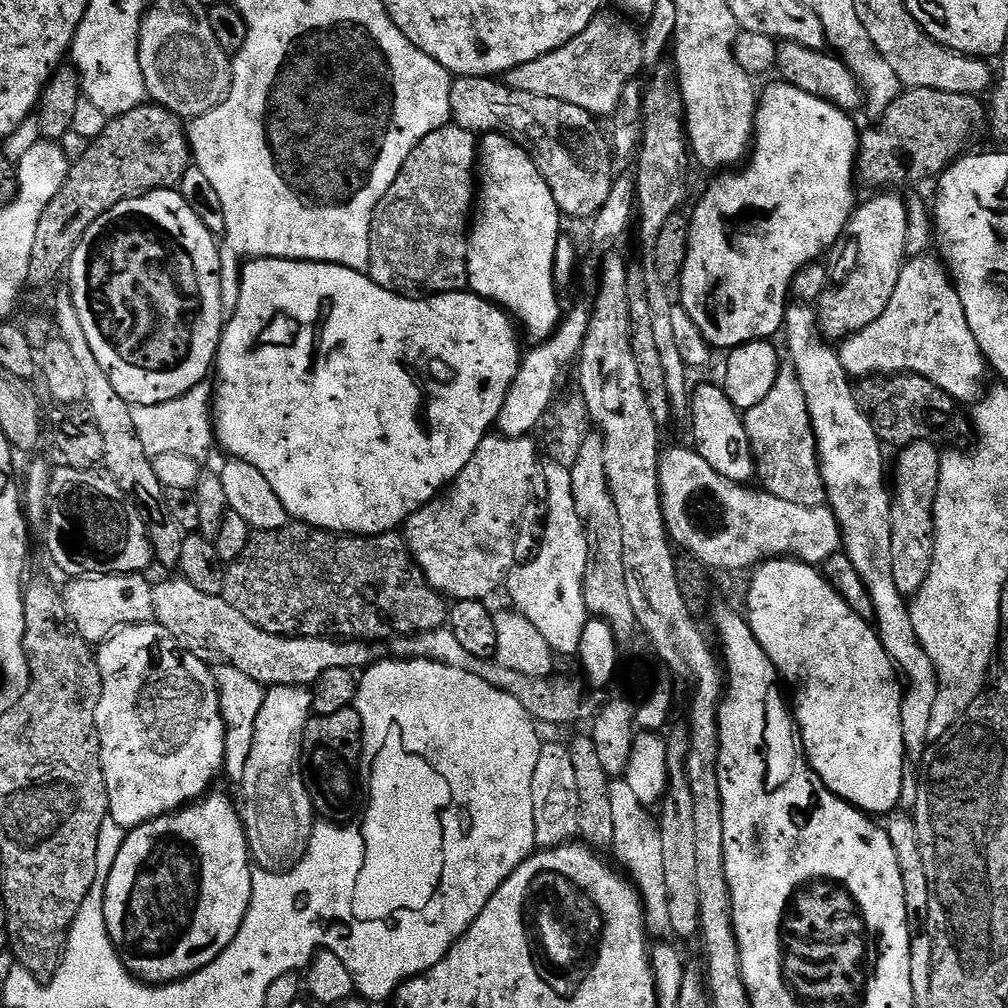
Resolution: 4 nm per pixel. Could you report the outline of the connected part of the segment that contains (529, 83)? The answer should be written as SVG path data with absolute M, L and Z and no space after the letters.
M615 11L607 12L595 16L590 26L586 26L578 38L566 42L566 46L542 58L534 58L534 62L522 62L522 66L507 72L508 85L522 90L522 94L570 102L570 106L578 106L597 118L611 117L622 98L622 90L626 90L626 82L637 79L644 68L644 38L635 23Z

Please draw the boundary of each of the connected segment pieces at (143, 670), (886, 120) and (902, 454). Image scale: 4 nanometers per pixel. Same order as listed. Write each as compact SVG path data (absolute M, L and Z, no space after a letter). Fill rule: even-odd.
M158 622L129 624L113 632L99 645L95 657L104 683L96 729L108 791L108 815L118 826L131 830L201 799L211 789L212 779L224 770L224 719L213 669L184 649Z
M909 88L901 91L894 102L879 117L873 128L860 132L860 152L856 156L856 175L859 183L872 190L888 190L891 184L920 184L923 180L943 176L948 165L965 151L968 140L976 136L976 131L986 124L986 108L980 105L980 96L950 94L946 90L926 90Z
M919 440L913 444L908 444L906 447L899 449L895 453L896 455L896 484L894 480L894 491L891 493L892 497L892 525L890 526L890 558L892 558L892 564L894 569L894 582L898 585L898 590L906 598L915 596L916 591L922 586L922 582L926 582L926 574L930 574L930 562L932 561L932 555L934 554L934 498L936 497L936 491L938 490L938 470L940 469L940 458L942 455L941 449L933 441Z

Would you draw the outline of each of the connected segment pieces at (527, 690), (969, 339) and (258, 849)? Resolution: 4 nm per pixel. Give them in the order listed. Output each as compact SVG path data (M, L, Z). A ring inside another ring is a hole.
M448 626L435 628L429 632L420 632L416 636L401 636L391 641L390 647L392 647L391 655L393 657L402 660L442 662L446 666L466 670L470 674L482 678L482 682L490 682L490 686L510 694L512 698L518 698L518 702L522 702L522 706L531 714L532 719L541 725L568 724L571 720L586 715L588 711L590 711L589 713L593 711L591 702L584 700L584 692L580 689L578 681L571 680L568 676L559 676L559 674L530 678L526 674L518 674L518 670L510 670L506 666L502 666L495 659L478 658L474 654L470 654L470 650L466 650L466 646L462 646L462 642L458 642L458 638L454 638L451 627Z
M935 255L933 256L913 256L905 263L898 278L898 286L894 286L890 306L882 310L882 318L874 318L870 326L866 326L861 332L855 332L839 345L840 361L852 378L895 376L902 372L912 372L915 376L934 382L934 386L950 394L956 401L972 402L981 395L985 387L986 361L970 330L970 322L966 322L962 298L958 298L956 286L952 282L952 277L948 275L948 269Z
M277 684L265 691L262 710L258 710L258 722L254 722L254 742L250 750L250 758L246 758L246 774L243 782L238 786L239 791L244 791L244 808L242 804L239 814L244 822L244 833L248 839L251 859L268 872L283 874L298 866L298 862L306 854L312 837L314 809L310 794L306 790L304 767L300 764L302 742L308 720L312 715L314 715L312 693L307 687L298 684L290 686Z

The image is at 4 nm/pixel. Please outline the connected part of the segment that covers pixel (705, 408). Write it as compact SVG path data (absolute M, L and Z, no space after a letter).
M719 383L704 384L690 396L690 425L696 439L695 451L699 452L722 478L730 478L736 484L747 485L754 476L754 461L750 438L744 429L741 409L735 408Z

